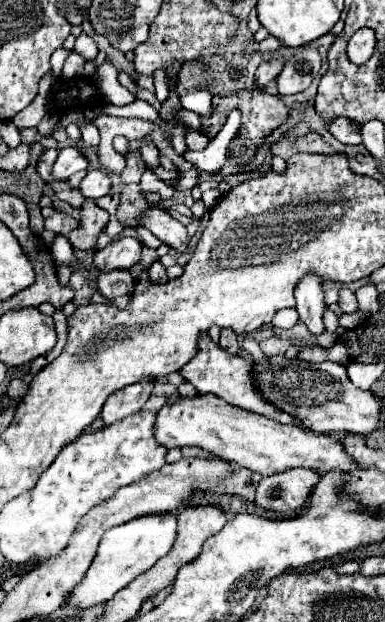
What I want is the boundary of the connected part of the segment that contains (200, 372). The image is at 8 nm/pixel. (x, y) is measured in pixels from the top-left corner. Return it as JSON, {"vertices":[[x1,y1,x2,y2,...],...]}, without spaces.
{"vertices":[[203,334,199,338,195,358,191,358,179,370,179,374,195,386,197,394,213,394,213,396,225,400,227,404,233,404,233,406,239,406,239,408,245,408,245,410,253,410,257,414,271,416,271,418,275,418,283,424,301,426,301,424,297,424,297,420,293,420,293,416,285,416,283,412,277,412,275,408,269,408,269,404,265,404,265,400,261,400,261,396,257,396,257,392,253,392,253,384,249,384,249,362,251,360,245,360,241,356,225,352,217,342,213,342,213,338,209,334]]}

